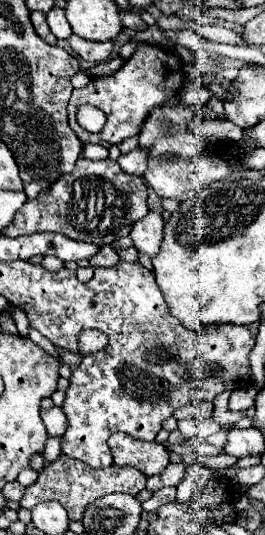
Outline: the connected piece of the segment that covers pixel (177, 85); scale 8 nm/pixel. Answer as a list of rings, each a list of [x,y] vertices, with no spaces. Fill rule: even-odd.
[[[138,42],[136,52],[132,54],[126,64],[114,72],[112,76],[104,78],[92,78],[86,88],[74,90],[72,98],[68,102],[68,118],[70,118],[70,128],[78,134],[82,142],[110,142],[118,144],[130,136],[140,134],[148,114],[154,108],[164,106],[168,100],[176,98],[182,92],[182,86],[188,80],[186,66],[182,64],[180,56],[174,50],[166,50],[164,46],[150,44],[150,42]],[[78,104],[90,104],[100,108],[106,114],[106,126],[102,128],[100,134],[90,134],[86,132],[78,122],[76,122],[76,108]]]

